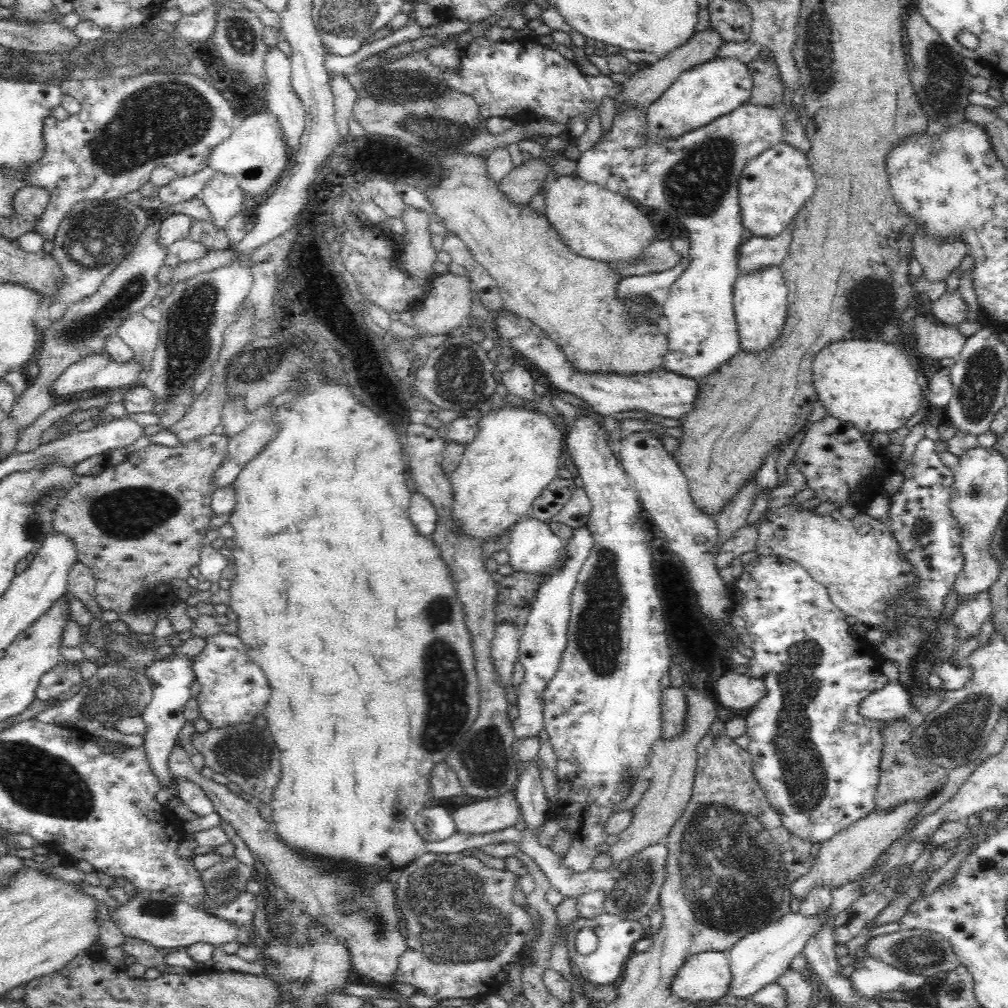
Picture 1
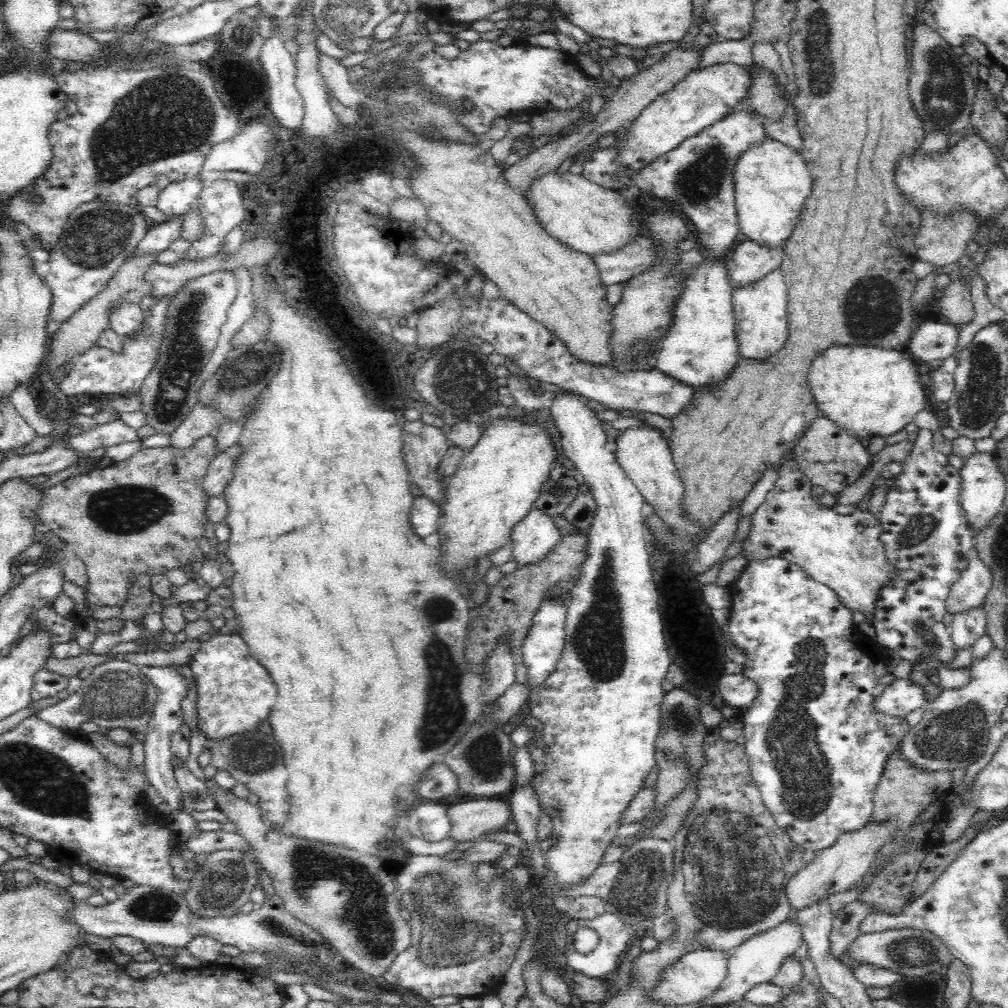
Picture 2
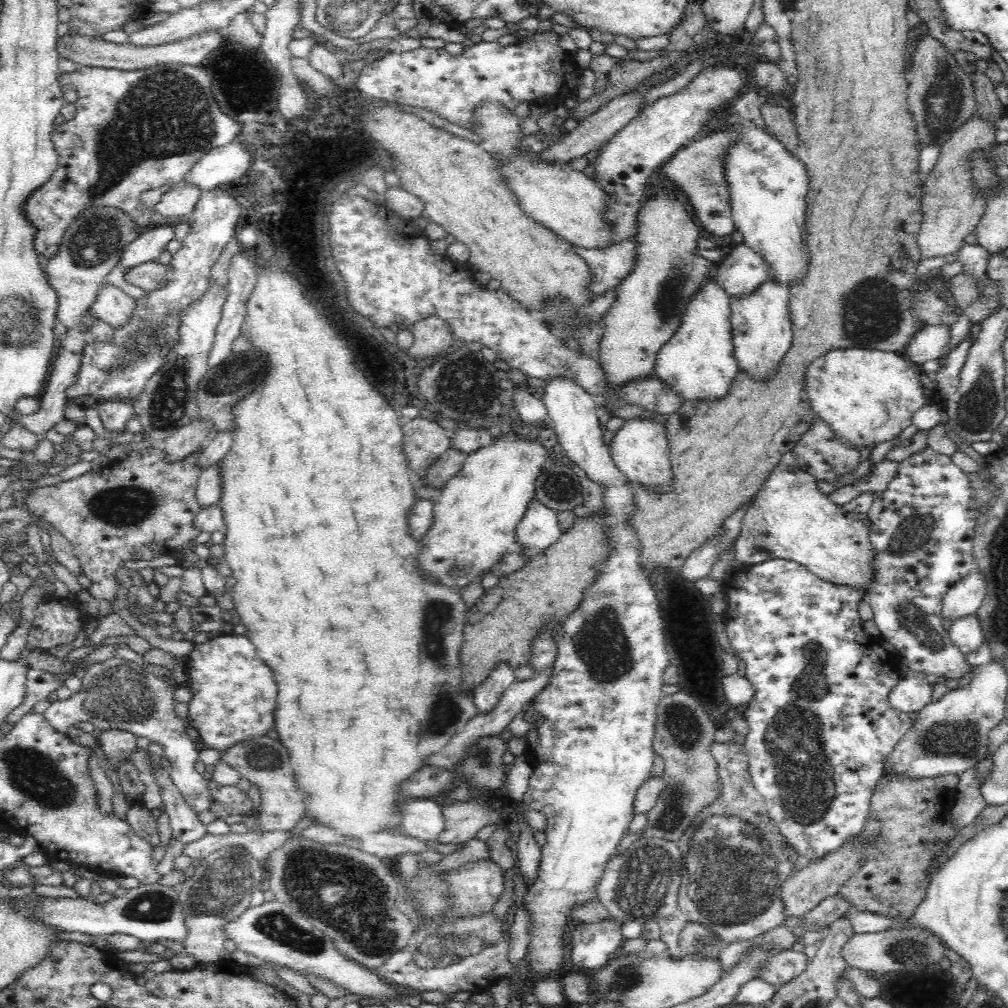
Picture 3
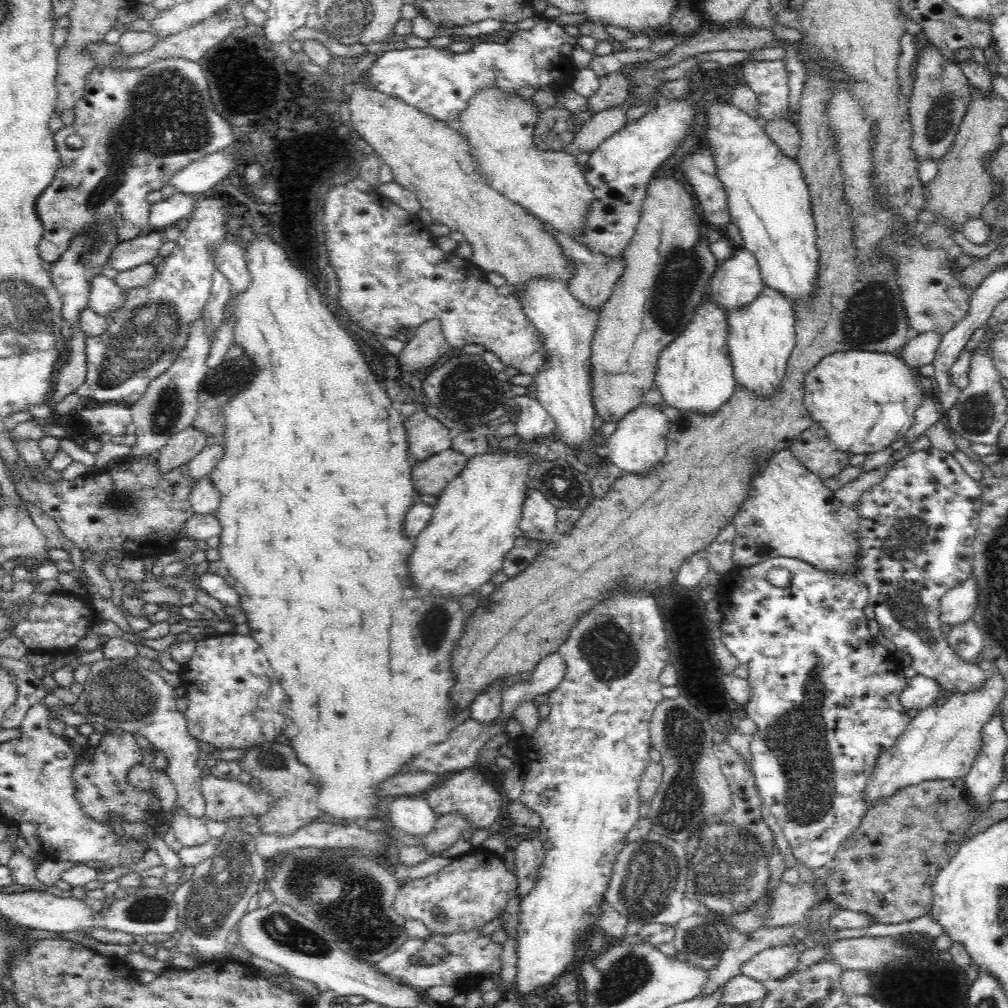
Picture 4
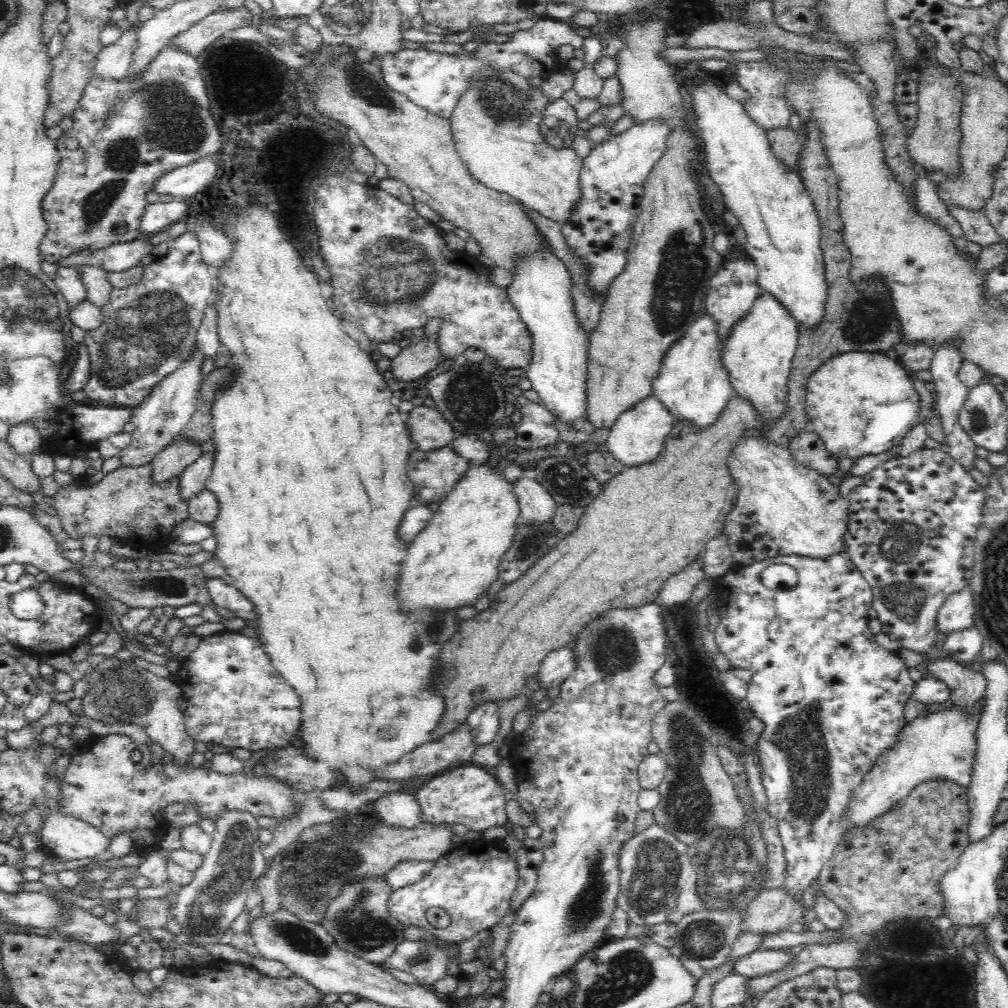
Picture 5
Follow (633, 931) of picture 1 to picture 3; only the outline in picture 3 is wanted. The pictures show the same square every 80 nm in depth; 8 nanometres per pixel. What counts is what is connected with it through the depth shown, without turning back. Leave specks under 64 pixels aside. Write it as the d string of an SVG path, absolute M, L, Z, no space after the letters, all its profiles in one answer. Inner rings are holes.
M614 918L598 923L577 925L570 932L570 962L578 970L601 969L613 959L615 950L622 948L626 938L622 934L624 923Z

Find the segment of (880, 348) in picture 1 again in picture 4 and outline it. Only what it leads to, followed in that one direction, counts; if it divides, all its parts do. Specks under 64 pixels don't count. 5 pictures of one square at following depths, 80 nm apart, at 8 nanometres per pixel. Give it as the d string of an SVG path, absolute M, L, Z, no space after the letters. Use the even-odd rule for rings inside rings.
M846 350L832 353L805 377L804 400L811 418L818 422L835 449L854 454L878 452L898 441L912 426L914 414L924 400L924 389L917 381L916 370L908 367L897 353Z

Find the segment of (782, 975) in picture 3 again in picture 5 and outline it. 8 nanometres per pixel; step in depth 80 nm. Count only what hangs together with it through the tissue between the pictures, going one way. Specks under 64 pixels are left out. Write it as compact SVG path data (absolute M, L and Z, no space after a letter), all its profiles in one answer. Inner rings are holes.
M760 948L752 951L752 954L738 959L734 963L735 972L746 978L758 978L782 970L793 961L794 954L790 949Z

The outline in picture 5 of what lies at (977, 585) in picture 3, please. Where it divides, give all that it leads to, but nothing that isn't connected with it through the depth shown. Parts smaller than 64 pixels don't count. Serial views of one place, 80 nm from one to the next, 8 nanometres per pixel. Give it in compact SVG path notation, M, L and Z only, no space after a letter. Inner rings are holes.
M969 585L950 594L937 614L937 632L964 630L973 624L975 602Z

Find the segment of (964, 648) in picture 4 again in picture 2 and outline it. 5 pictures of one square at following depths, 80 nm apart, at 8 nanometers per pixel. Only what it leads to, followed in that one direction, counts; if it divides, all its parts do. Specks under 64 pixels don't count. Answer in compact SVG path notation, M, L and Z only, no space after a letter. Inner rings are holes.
M983 605L954 614L951 639L957 648L972 647L986 633L987 616Z

